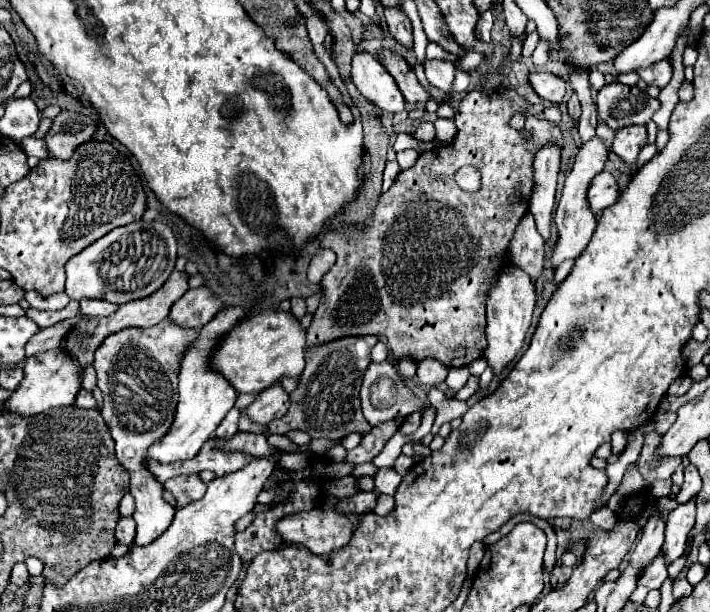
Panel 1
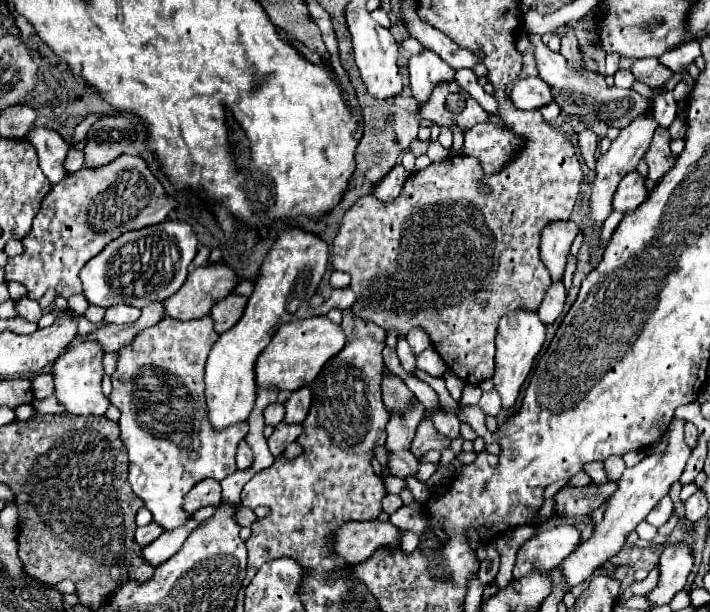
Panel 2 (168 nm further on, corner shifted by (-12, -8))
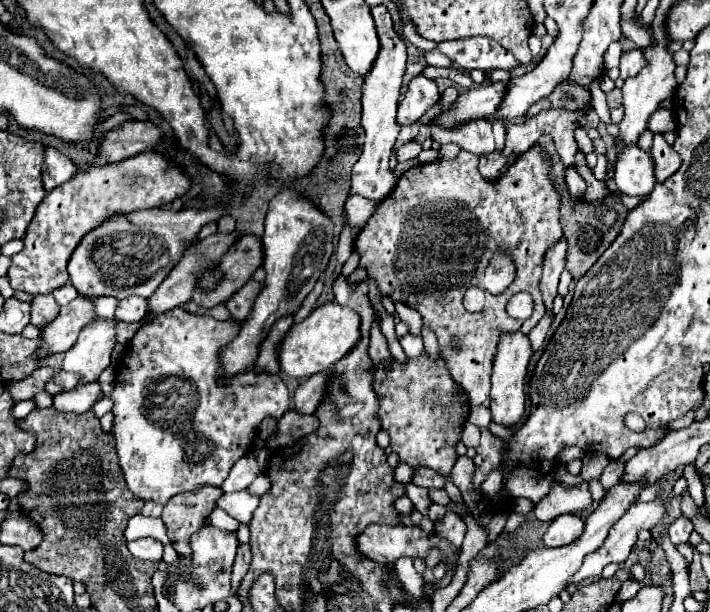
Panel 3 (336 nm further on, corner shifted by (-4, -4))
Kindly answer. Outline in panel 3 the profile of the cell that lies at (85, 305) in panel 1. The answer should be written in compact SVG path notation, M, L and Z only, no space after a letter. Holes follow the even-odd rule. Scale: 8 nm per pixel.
M128 296L120 300L116 308L116 318L122 322L138 322L148 314L148 300L140 296Z

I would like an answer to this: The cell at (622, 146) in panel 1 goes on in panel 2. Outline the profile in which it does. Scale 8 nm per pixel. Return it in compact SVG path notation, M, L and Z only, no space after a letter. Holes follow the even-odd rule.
M656 128L652 144L648 152L644 154L644 160L648 164L648 178L652 182L658 182L674 164L674 156L670 152L670 133L668 128Z

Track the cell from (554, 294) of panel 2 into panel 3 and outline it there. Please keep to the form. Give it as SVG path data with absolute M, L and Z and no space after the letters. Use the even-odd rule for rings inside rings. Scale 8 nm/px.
M546 314L546 316L540 320L540 324L538 324L536 328L532 328L532 332L530 332L530 344L532 344L532 350L534 350L534 352L538 352L540 346L544 344L546 332L548 332L548 328L550 328L550 322L552 322L552 318L550 318L550 314Z

